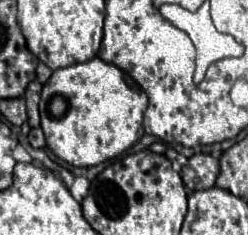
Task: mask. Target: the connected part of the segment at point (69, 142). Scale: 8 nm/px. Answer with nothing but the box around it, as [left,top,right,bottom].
[40,58,148,166]

